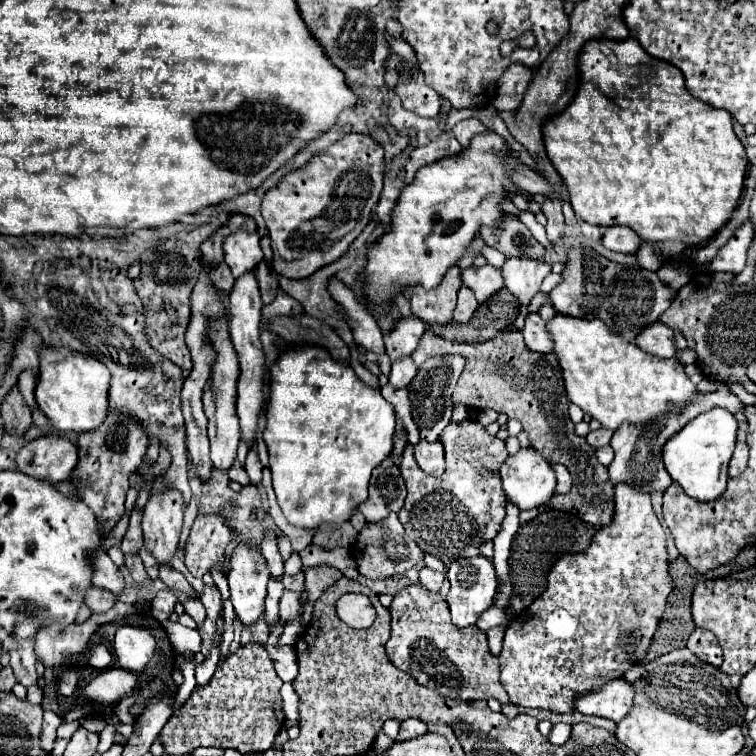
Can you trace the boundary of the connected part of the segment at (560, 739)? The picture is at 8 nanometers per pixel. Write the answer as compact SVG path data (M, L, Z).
M555 724L553 732L551 732L551 742L553 744L565 744L571 736L571 724Z

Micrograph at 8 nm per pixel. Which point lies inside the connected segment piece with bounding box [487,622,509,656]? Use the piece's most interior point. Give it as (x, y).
(495, 635)

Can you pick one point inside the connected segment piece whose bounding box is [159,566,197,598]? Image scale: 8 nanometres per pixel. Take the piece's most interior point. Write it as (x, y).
(175, 580)

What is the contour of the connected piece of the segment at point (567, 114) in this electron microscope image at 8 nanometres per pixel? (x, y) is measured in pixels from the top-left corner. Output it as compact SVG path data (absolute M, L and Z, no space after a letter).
M625 38L623 42L607 42L607 40L587 42L579 58L579 76L581 76L581 86L575 100L569 104L569 108L563 114L555 116L551 122L543 126L547 156L569 188L571 206L575 214L593 226L627 226L635 230L635 234L639 234L639 238L645 242L661 242L667 238L677 238L679 242L687 246L699 246L699 244L709 242L731 220L735 208L739 206L741 196L743 196L743 182L749 168L745 146L735 136L733 120L727 114L727 110L713 108L711 104L693 98L685 88L681 70L671 66L671 62L651 58L651 54L647 54L635 38Z

